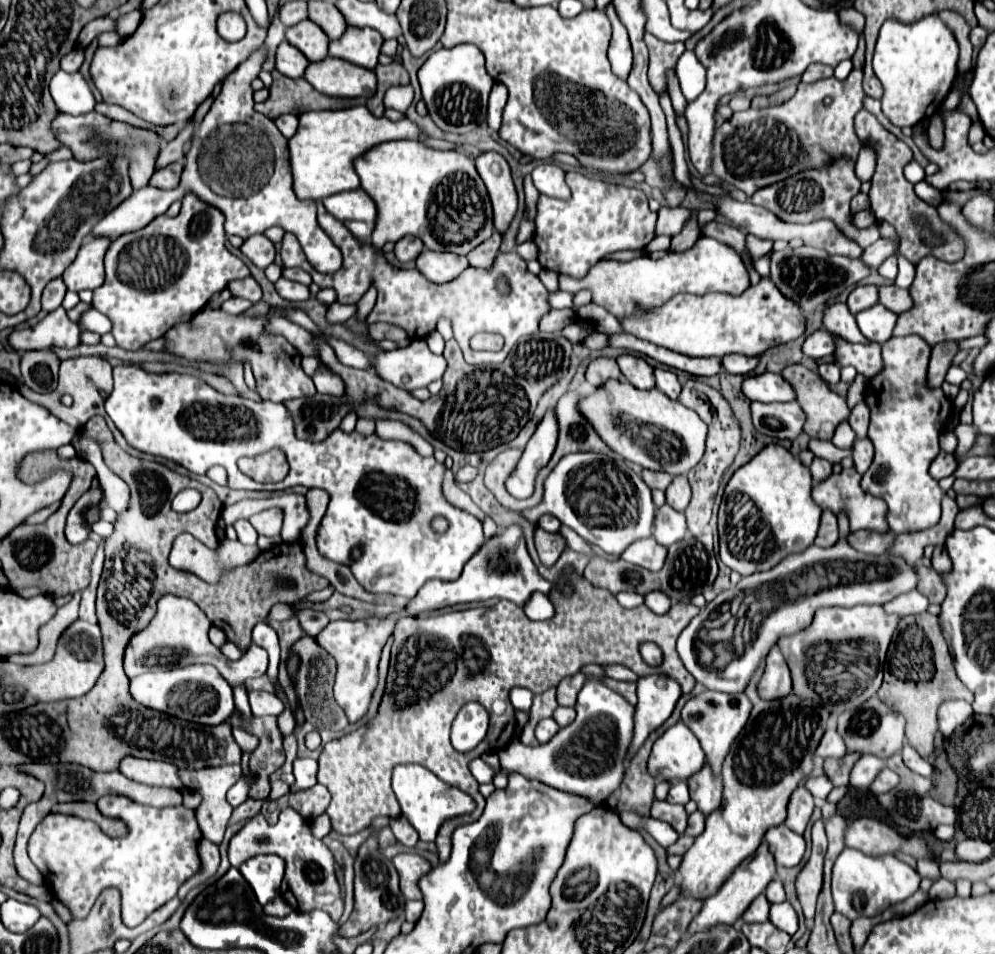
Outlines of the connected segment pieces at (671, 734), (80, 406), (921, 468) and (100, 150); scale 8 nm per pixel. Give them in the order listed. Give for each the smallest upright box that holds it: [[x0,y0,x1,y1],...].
[[649,723,705,783],[19,357,113,429],[861,335,953,533],[53,111,161,189]]

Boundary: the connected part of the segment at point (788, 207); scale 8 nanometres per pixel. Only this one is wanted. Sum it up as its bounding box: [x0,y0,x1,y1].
[751,159,881,249]

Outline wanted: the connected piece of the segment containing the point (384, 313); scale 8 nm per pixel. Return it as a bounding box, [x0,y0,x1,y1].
[281,201,549,365]

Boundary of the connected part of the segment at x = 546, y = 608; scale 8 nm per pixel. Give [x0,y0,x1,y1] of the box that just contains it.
[523,593,555,621]

